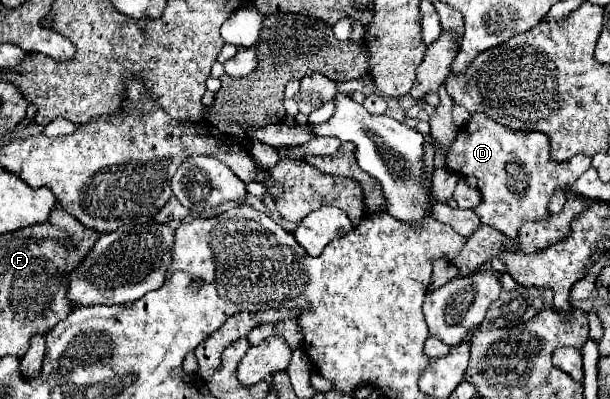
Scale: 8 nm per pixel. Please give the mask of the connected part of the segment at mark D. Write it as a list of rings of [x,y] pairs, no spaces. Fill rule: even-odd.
[[[474,113],[474,119],[458,133],[454,145],[446,155],[446,167],[458,175],[474,175],[478,179],[478,189],[482,191],[482,203],[474,209],[482,223],[502,231],[508,237],[516,237],[518,229],[526,221],[538,221],[548,217],[546,211],[548,199],[558,187],[566,187],[574,183],[584,171],[591,167],[591,158],[584,155],[575,155],[571,160],[558,163],[550,159],[550,139],[542,131],[514,131],[496,123],[494,119],[486,117],[484,113]]]

